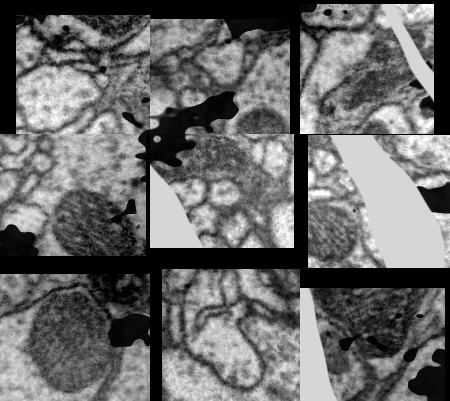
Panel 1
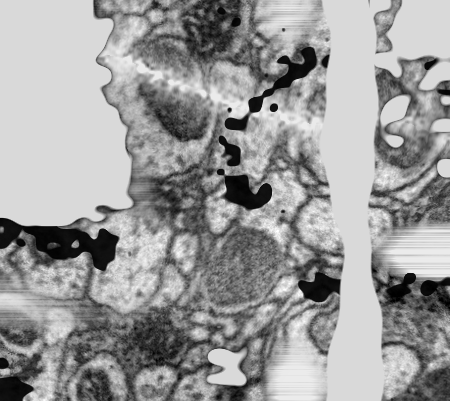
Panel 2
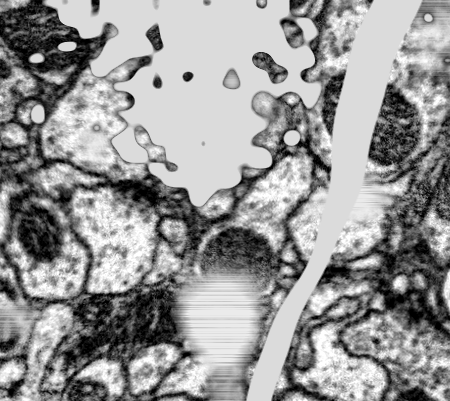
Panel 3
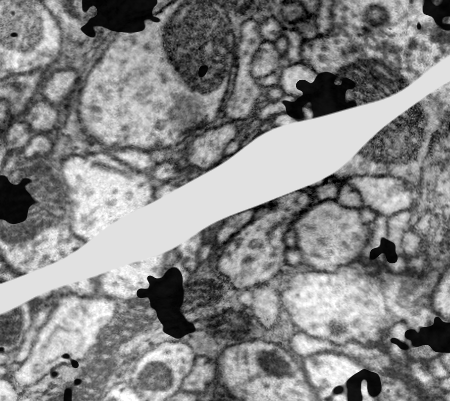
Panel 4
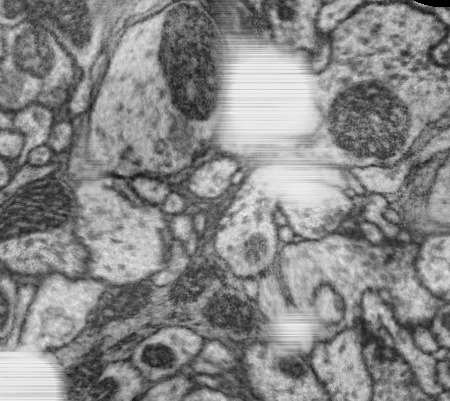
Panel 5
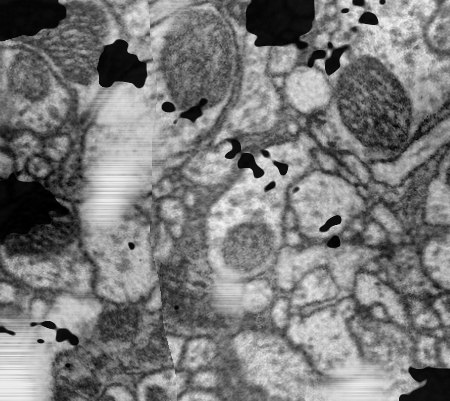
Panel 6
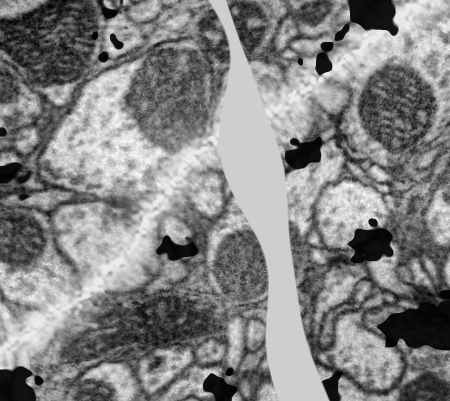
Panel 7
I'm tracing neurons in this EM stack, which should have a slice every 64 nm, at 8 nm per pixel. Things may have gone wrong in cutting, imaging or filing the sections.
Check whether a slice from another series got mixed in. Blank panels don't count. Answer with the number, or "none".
none

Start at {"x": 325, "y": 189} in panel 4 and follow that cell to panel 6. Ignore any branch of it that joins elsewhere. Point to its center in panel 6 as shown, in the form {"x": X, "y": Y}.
{"x": 325, "y": 160}

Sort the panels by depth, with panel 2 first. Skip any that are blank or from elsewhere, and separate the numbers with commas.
2, 3, 7, 1, 6, 5, 4

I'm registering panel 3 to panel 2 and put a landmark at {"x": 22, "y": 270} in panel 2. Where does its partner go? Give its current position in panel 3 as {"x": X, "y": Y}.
{"x": 22, "y": 271}

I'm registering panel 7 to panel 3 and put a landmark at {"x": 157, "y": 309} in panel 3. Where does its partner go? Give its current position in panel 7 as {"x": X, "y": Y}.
{"x": 170, "y": 318}

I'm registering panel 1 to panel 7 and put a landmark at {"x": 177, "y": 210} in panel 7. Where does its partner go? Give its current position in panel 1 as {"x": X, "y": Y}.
{"x": 199, "y": 88}

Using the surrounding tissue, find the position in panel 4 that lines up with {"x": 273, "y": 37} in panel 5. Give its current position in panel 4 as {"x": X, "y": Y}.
{"x": 276, "y": 8}

